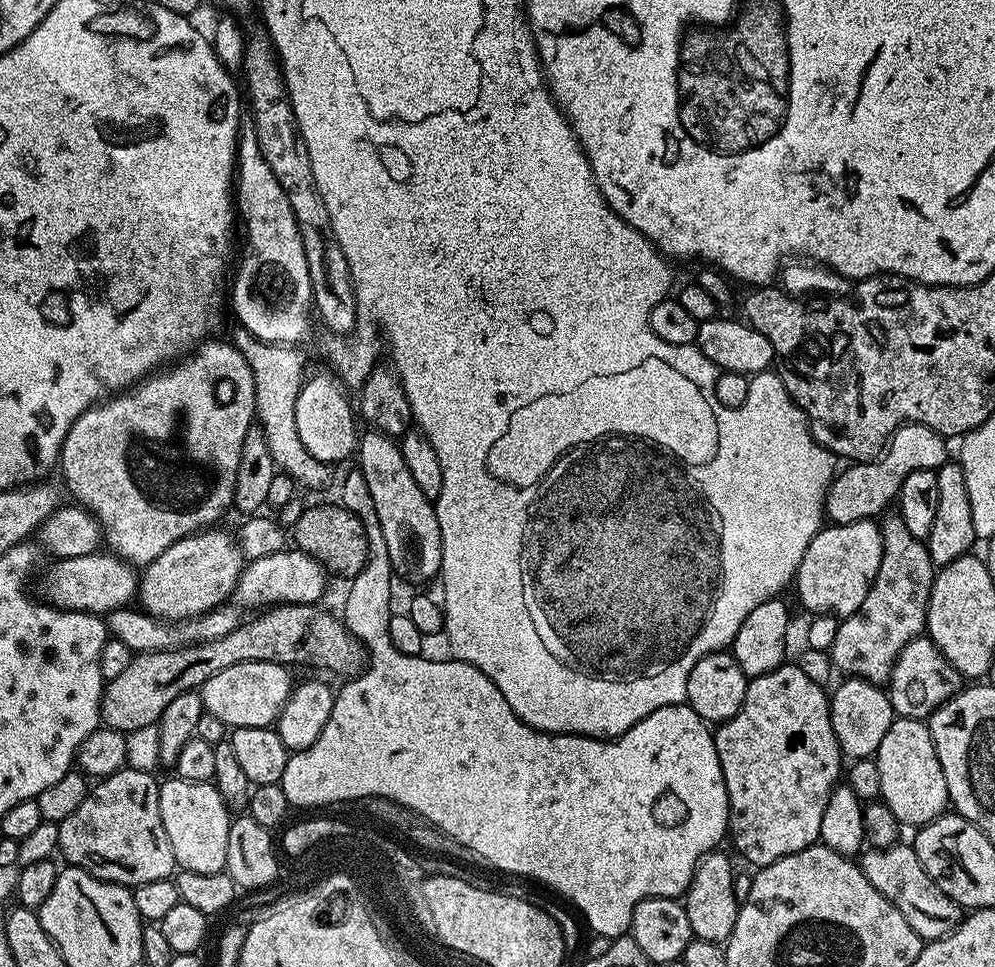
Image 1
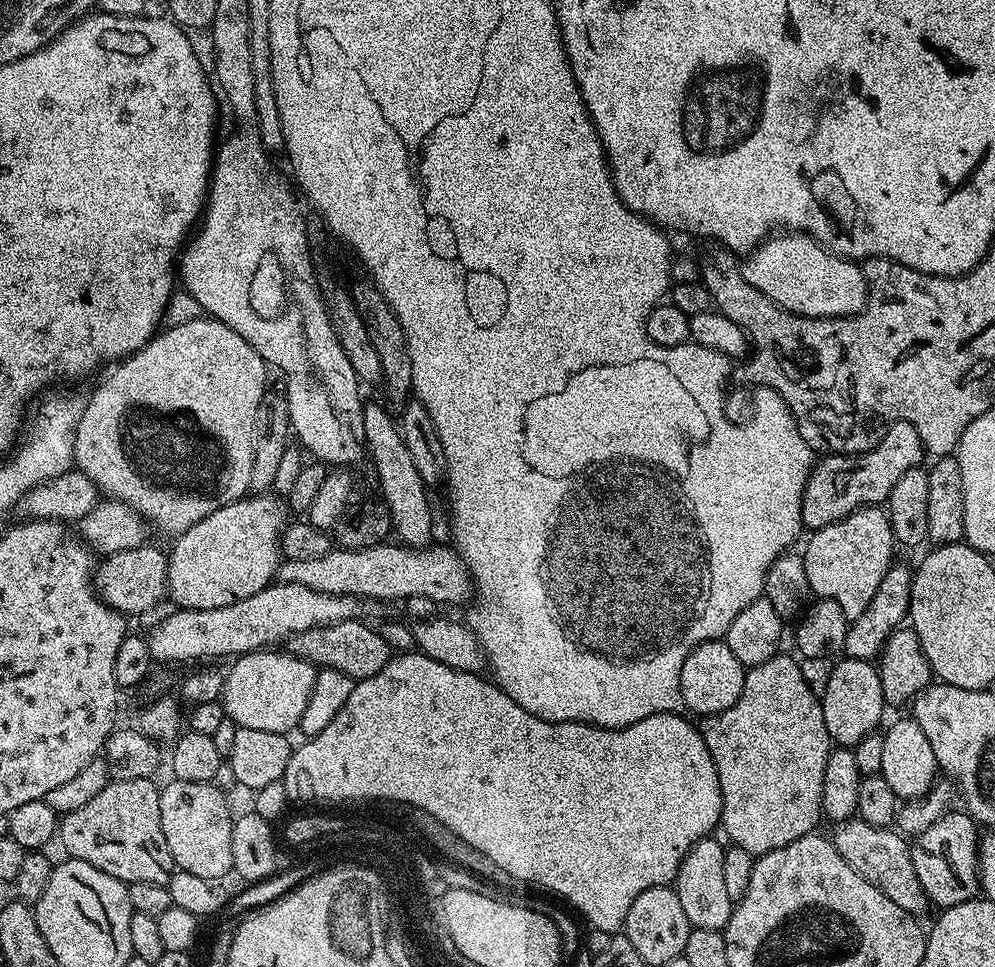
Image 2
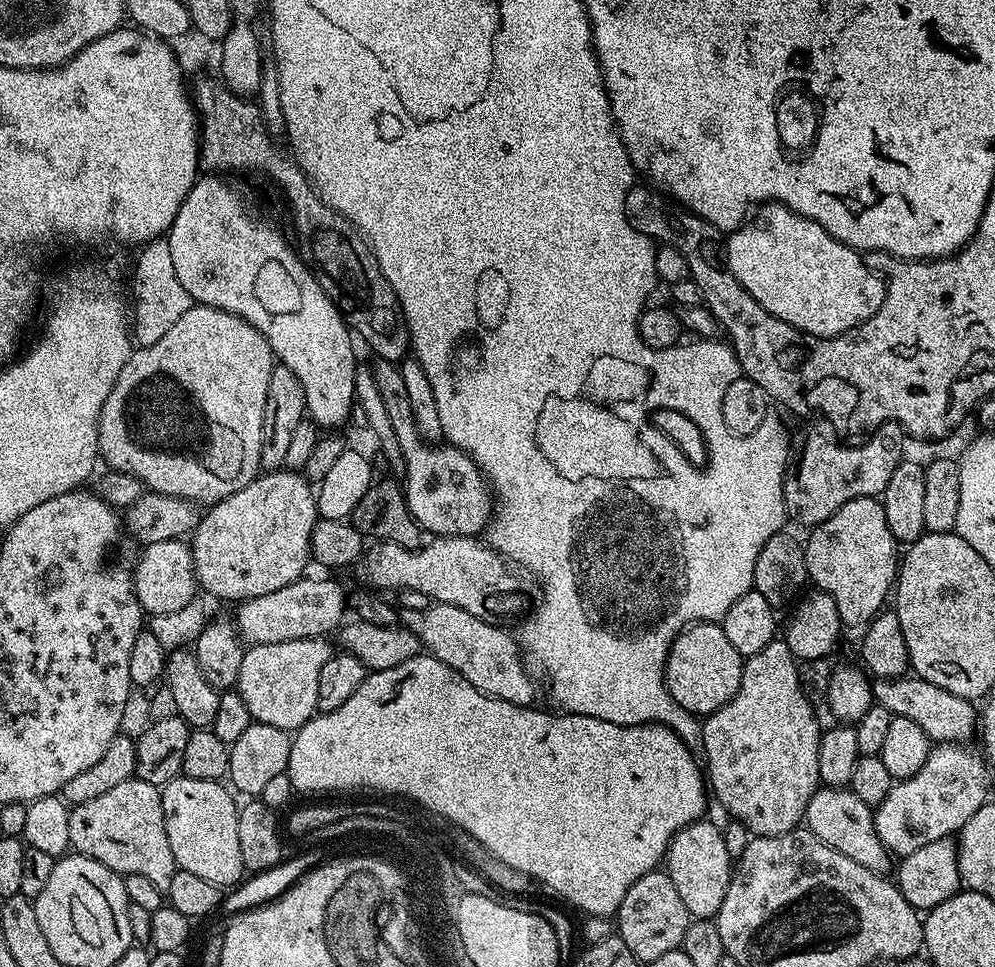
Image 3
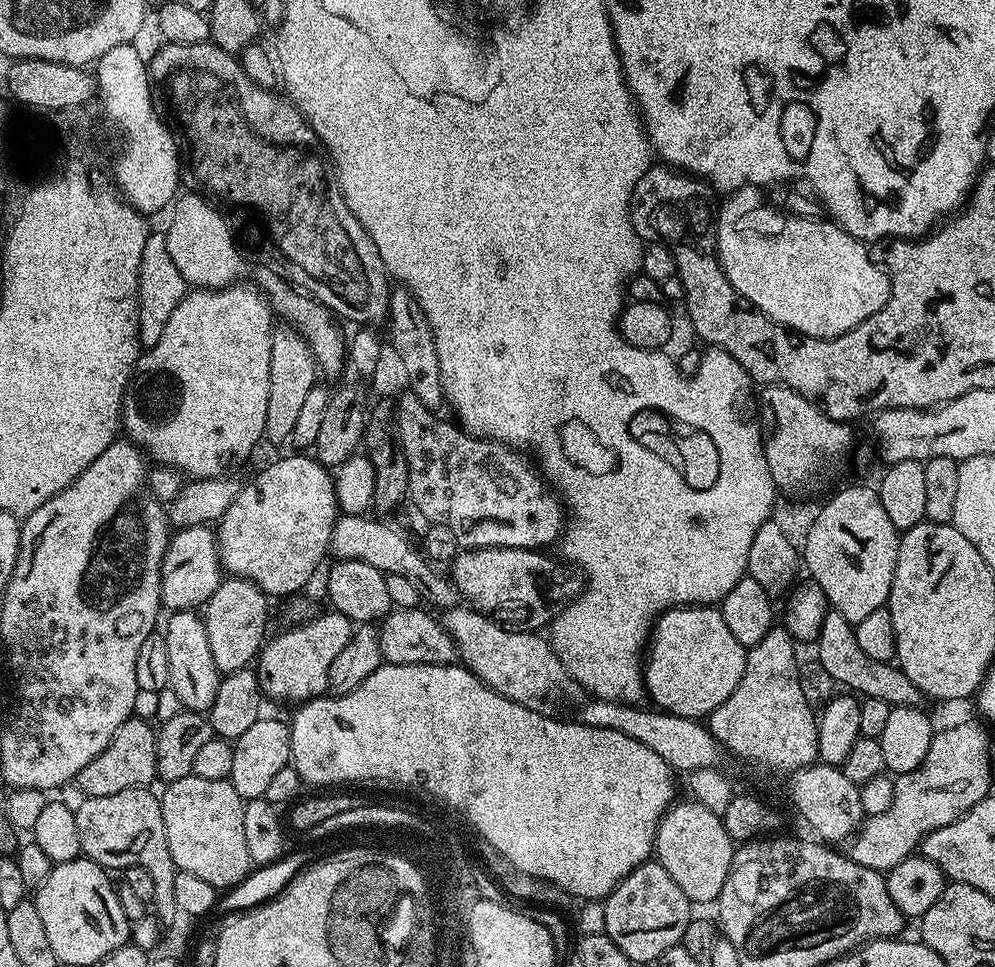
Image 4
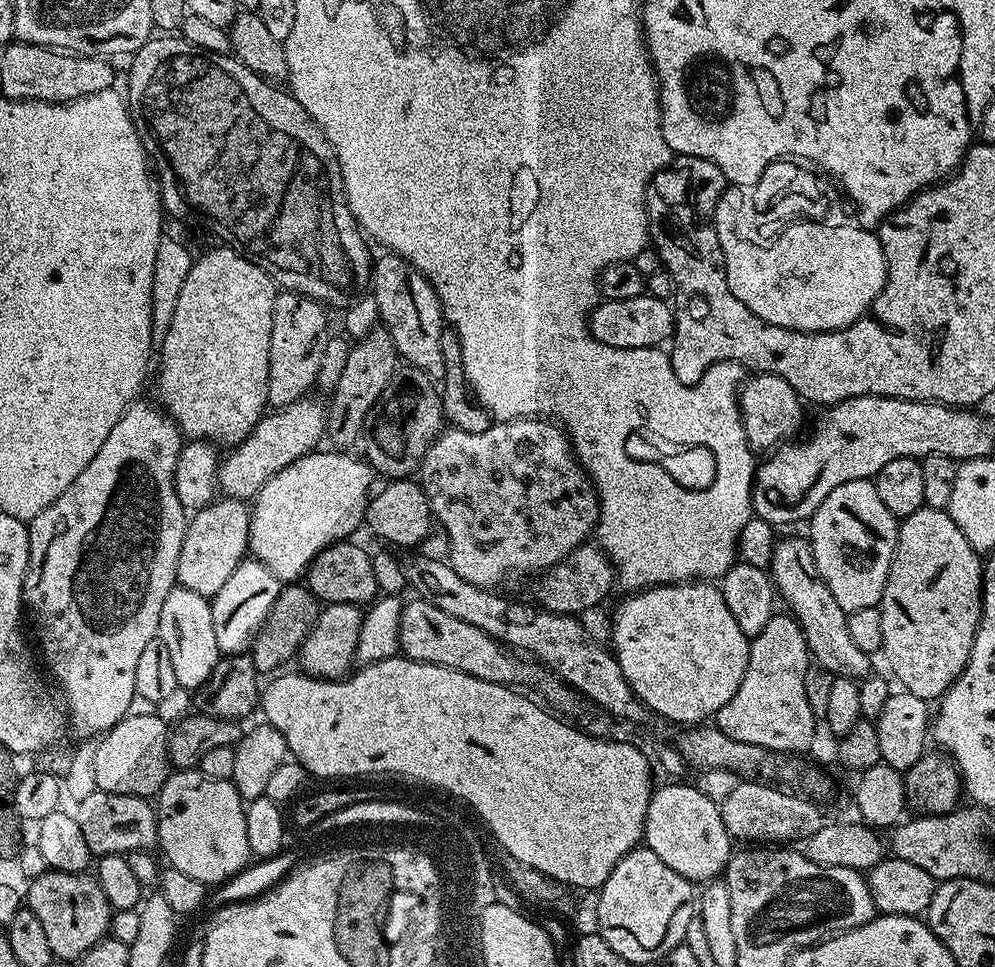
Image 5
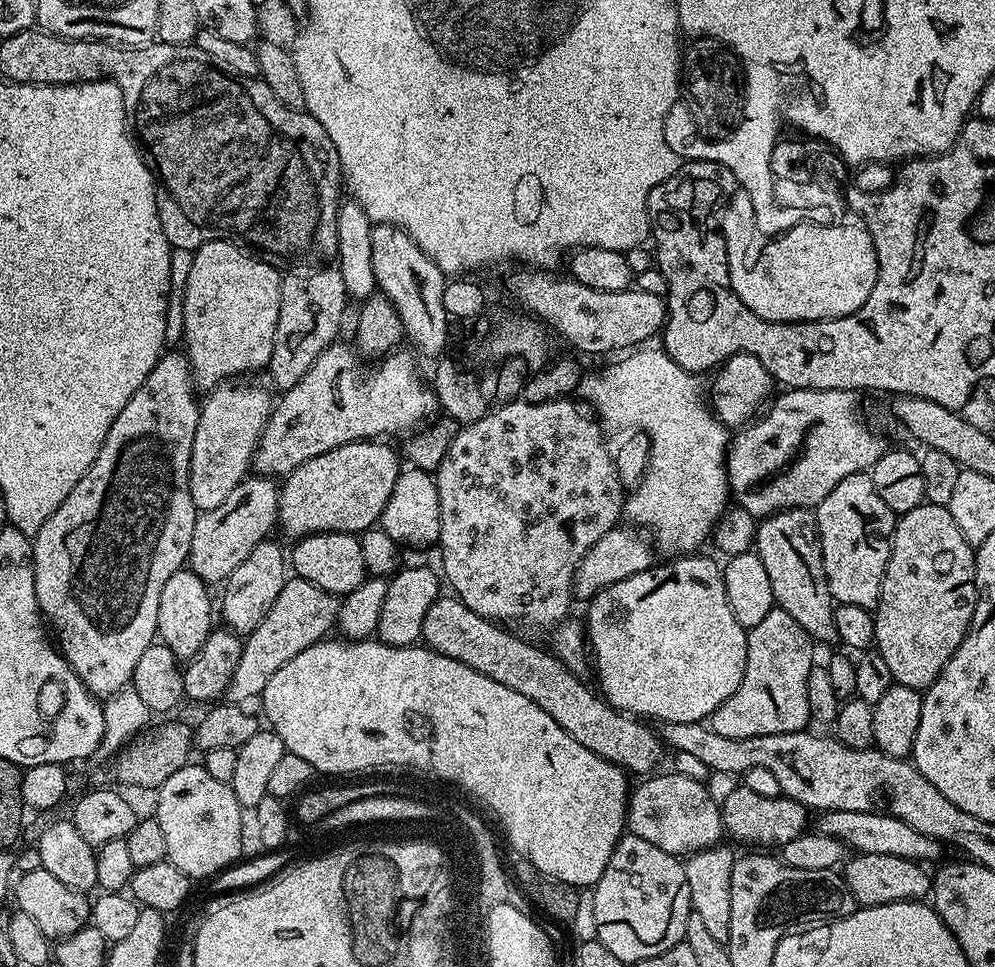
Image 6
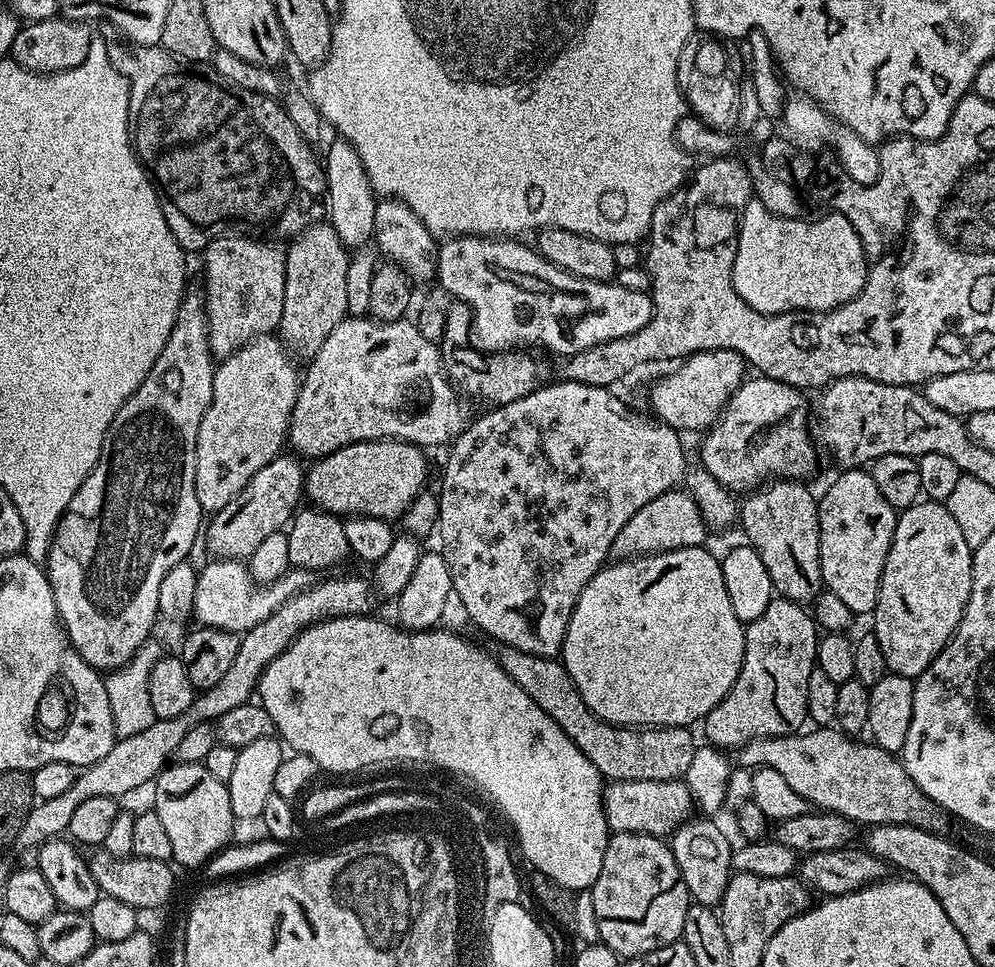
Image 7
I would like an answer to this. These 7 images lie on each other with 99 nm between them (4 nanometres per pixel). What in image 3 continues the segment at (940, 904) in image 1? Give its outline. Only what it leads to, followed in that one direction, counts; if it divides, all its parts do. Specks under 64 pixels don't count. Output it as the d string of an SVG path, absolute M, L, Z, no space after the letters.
M818 788L807 804L806 828L819 840L826 842L826 846L838 850L838 854L846 854L846 858L854 858L854 862L858 862L858 866L866 866L866 870L881 874L893 871L894 857L878 838L874 810L850 788Z

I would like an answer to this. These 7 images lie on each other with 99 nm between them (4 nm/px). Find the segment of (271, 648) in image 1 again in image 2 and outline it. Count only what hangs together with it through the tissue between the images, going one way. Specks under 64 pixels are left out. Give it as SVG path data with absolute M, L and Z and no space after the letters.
M353 618L337 624L321 624L318 628L299 632L287 641L287 651L320 668L342 670L342 674L346 674L353 682L365 680L378 674L378 670L386 666L386 662L394 655L394 649L388 644L388 637L383 631L375 632L370 625L359 624L360 622Z

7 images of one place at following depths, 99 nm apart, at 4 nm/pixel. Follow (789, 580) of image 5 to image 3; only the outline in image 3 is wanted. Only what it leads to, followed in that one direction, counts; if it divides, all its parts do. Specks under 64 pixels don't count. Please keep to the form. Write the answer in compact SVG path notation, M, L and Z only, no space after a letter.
M905 674L899 680L876 680L872 685L872 699L877 704L886 706L893 716L910 718L933 742L968 742L973 739L978 728L978 708L973 701L958 698L934 682L921 680L915 674Z

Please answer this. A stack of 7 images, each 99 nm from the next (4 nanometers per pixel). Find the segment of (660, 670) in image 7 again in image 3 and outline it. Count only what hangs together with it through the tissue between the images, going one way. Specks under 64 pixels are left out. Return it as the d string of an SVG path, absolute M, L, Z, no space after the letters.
M719 623L690 624L676 635L676 641L670 646L668 660L664 664L664 685L678 706L693 712L697 718L703 718L734 698L742 682L743 669L744 660L738 650L734 650Z

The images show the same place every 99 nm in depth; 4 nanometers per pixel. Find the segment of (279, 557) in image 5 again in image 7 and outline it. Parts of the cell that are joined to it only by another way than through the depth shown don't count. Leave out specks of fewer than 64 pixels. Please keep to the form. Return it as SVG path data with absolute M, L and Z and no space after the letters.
M364 440L360 444L351 444L329 456L321 456L313 468L307 469L304 478L304 496L309 505L324 512L347 518L349 516L373 516L379 520L395 521L403 514L421 492L425 491L428 480L429 457L425 449L408 444L404 440Z

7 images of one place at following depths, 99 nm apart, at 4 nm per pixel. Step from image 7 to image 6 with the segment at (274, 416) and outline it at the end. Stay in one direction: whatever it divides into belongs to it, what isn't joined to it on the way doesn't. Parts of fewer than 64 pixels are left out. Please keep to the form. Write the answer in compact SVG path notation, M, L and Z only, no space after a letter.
M229 378L223 384L211 389L203 397L200 410L199 436L192 450L190 462L190 490L194 506L200 512L214 510L226 502L230 490L238 486L249 475L256 443L274 407L271 396L260 384L247 384L244 378Z

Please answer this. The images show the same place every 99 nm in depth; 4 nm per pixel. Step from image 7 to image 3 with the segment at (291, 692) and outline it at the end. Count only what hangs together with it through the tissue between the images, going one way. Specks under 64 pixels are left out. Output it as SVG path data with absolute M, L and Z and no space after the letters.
M421 654L410 658L406 662L402 662L398 666L394 666L390 670L382 670L381 672L369 671L365 675L364 680L342 703L334 709L321 711L319 714L312 717L303 724L301 728L296 729L292 736L292 749L290 750L290 758L288 759L288 767L286 769L293 789L297 793L300 792L348 792L351 788L377 788L380 792L394 792L401 797L406 797L408 794L412 796L420 796L422 802L433 804L439 812L448 812L448 816L452 816L455 820L464 820L464 824L468 824L468 828L472 828L472 832L476 832L476 836L480 836L480 840L492 844L492 849L495 852L500 852L504 865L513 867L514 870L522 870L531 876L533 881L545 884L548 888L553 888L558 895L564 900L569 900L576 908L581 908L582 913L589 916L605 916L615 917L617 910L622 906L622 898L626 898L626 890L630 890L630 886L634 886L634 882L638 882L638 878L642 878L647 872L657 871L656 864L665 859L668 854L668 843L678 834L678 830L682 830L687 824L692 824L694 821L701 819L705 815L706 809L710 803L710 792L706 787L706 776L702 771L701 765L696 759L691 756L690 750L681 742L679 736L672 731L671 728L665 728L662 724L653 724L651 722L641 722L635 726L625 726L622 724L611 724L609 720L599 720L593 716L585 716L583 714L563 714L564 716L551 716L548 712L531 712L533 709L528 706L511 704L505 700L496 700L492 696L482 694L474 686L470 686L470 682L466 682L466 678L462 678L450 666L446 666L438 658Z

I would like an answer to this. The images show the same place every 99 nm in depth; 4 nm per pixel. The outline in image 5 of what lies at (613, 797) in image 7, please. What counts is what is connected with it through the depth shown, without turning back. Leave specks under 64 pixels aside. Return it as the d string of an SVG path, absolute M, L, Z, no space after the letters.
M666 783L653 791L647 806L643 843L654 850L674 874L682 874L682 878L693 882L711 882L727 869L734 855L734 841L722 824L719 803L702 794L693 783Z

